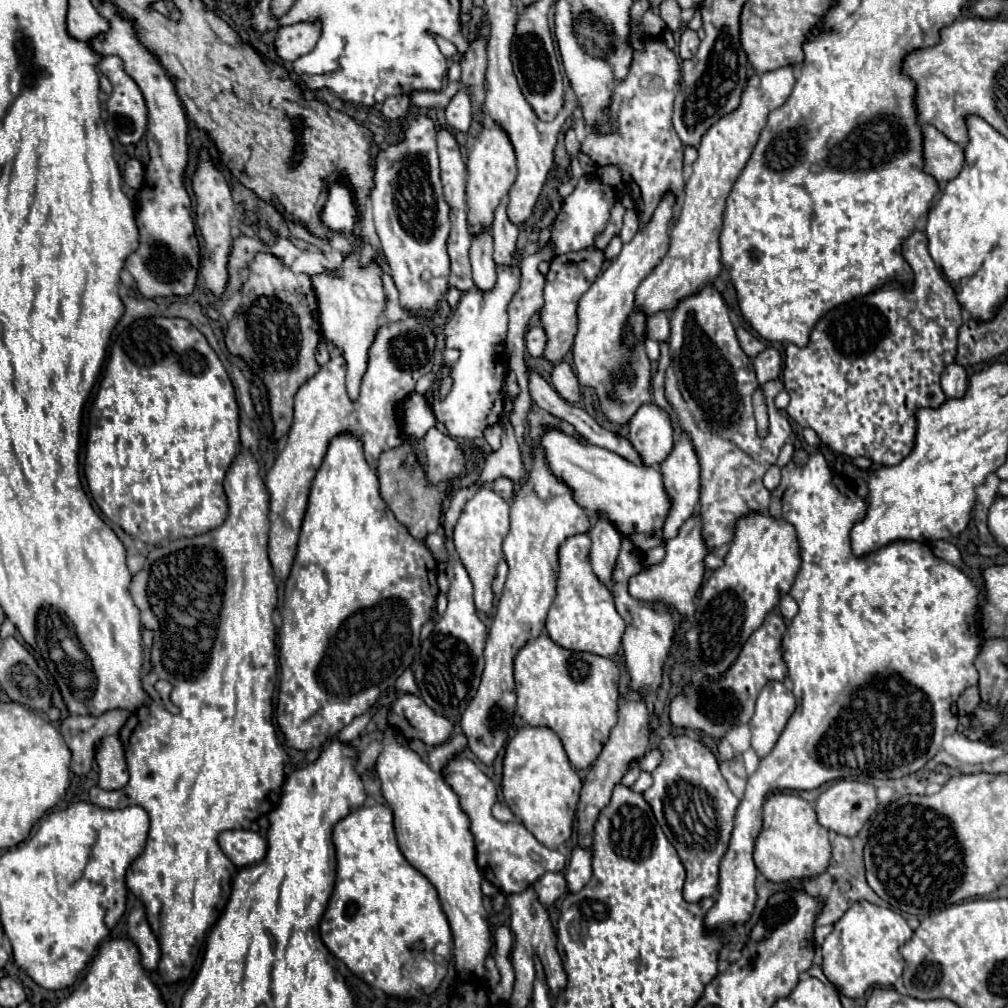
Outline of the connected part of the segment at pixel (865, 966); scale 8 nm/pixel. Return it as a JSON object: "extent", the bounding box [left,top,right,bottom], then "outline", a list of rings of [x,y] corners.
{"extent":[823,901,913,997],"outline":[[[867,901],[851,905],[851,909],[835,923],[833,933],[825,939],[823,951],[823,973],[847,997],[863,997],[873,985],[891,987],[903,974],[905,961],[899,947],[913,935],[907,921],[885,907],[877,907]]]}

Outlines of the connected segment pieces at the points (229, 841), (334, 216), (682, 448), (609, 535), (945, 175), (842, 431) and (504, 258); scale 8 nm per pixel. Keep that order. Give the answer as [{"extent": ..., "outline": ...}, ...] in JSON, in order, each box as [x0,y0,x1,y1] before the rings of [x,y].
[{"extent":[219,831,267,867],"outline":[[[223,831],[219,835],[219,847],[225,853],[225,857],[241,867],[259,863],[265,859],[267,853],[267,841],[253,831]]]},{"extent":[321,181,357,237],"outline":[[[337,181],[329,187],[327,205],[321,213],[321,219],[333,231],[353,237],[351,231],[357,221],[357,209],[355,209],[351,187],[345,181]]]},{"extent":[661,431,699,539],"outline":[[[681,431],[679,433],[679,439],[677,443],[673,445],[671,453],[667,455],[667,459],[661,463],[661,475],[663,475],[663,483],[665,483],[665,489],[671,497],[671,513],[663,525],[663,539],[671,539],[675,537],[675,533],[679,531],[679,527],[683,525],[683,521],[697,509],[697,503],[699,503],[699,459],[697,459],[697,453],[695,453],[695,447],[691,443],[691,437]]]},{"extent":[589,513,621,585],"outline":[[[599,513],[595,527],[589,531],[589,537],[593,541],[593,547],[591,547],[593,571],[607,585],[611,583],[611,569],[615,567],[615,557],[619,555],[621,533],[607,519],[605,513]]]},{"extent":[923,125,965,183],"outline":[[[923,125],[923,137],[925,171],[931,173],[939,183],[955,179],[961,173],[965,161],[961,147],[947,139],[933,125]]]},{"extent":[783,231,963,465],"outline":[[[915,231],[903,243],[903,257],[915,273],[913,289],[905,291],[897,283],[887,283],[867,297],[853,299],[829,311],[815,325],[807,347],[785,347],[783,383],[791,397],[785,409],[787,415],[801,427],[811,427],[817,431],[821,441],[833,451],[849,457],[869,457],[877,465],[901,463],[915,445],[917,409],[937,409],[945,403],[939,377],[945,365],[955,359],[957,333],[963,325],[961,305],[957,303],[955,291],[941,277],[931,259],[925,233]]]},{"extent":[491,203,519,265],"outline":[[[501,203],[495,209],[495,219],[491,225],[491,233],[495,239],[493,259],[499,265],[509,265],[513,261],[513,253],[517,249],[517,235],[519,235],[519,229],[509,221],[505,209],[507,209],[505,203]]]}]

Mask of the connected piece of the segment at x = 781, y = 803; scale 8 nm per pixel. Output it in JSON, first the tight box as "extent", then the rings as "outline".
{"extent":[753,793,831,883],"outline":[[[789,793],[769,795],[763,805],[763,829],[755,839],[753,859],[757,869],[769,881],[775,881],[775,883],[823,873],[823,869],[827,869],[831,859],[831,845],[829,845],[827,829],[817,823],[813,805]]]}

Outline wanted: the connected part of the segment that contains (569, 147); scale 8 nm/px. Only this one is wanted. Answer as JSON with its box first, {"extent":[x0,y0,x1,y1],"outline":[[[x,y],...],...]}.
{"extent":[564,128,580,159],"outline":[[[569,128],[564,134],[566,152],[569,159],[572,159],[579,151],[580,143],[576,138],[573,128]]]}

